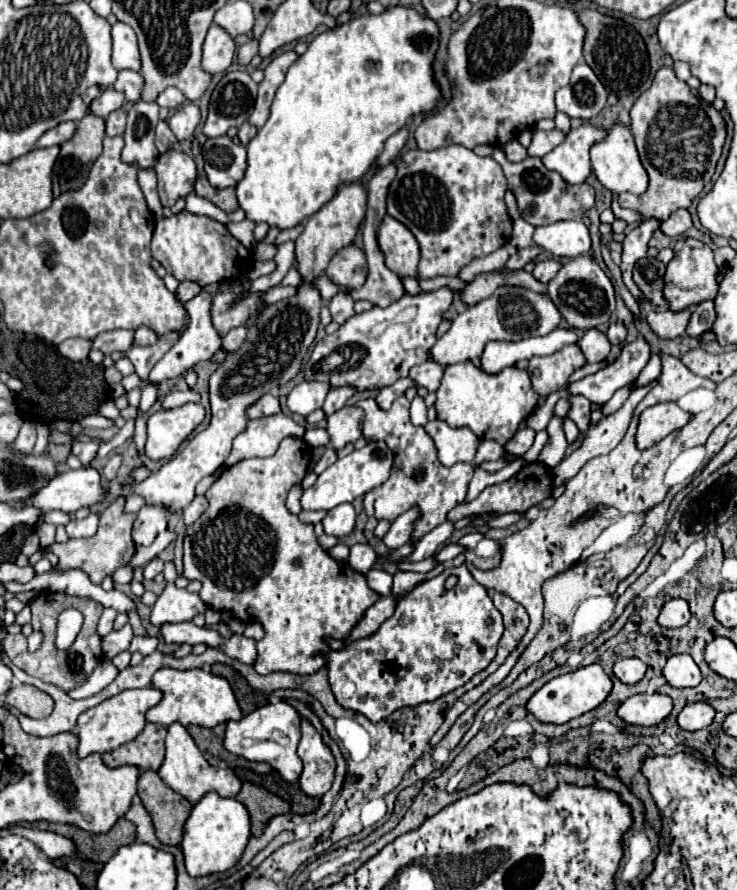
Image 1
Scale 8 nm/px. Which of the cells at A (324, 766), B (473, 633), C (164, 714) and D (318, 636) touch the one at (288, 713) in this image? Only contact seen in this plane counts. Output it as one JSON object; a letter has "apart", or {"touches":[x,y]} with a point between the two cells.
{"A":{"touches":[297,750]},"B":"apart","C":{"touches":[234,720]},"D":"apart"}

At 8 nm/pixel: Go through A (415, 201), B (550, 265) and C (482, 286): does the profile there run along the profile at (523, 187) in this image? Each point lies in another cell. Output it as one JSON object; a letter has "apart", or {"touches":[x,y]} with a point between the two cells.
{"A":{"touches":[502,170]},"B":"apart","C":"apart"}

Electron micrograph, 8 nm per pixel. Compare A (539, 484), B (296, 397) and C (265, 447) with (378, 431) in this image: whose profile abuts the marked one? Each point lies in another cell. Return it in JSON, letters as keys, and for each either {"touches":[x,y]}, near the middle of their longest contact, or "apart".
{"A":{"touches":[453,508]},"B":"apart","C":"apart"}

